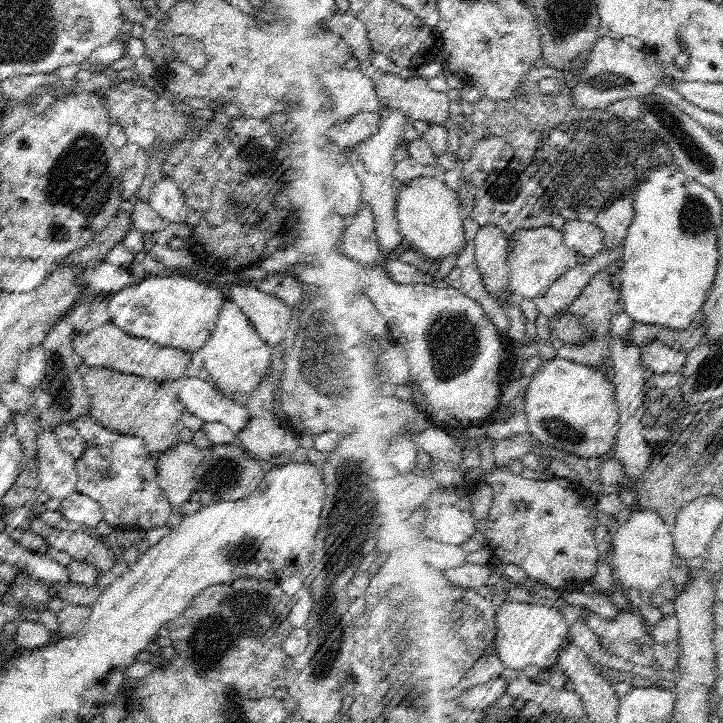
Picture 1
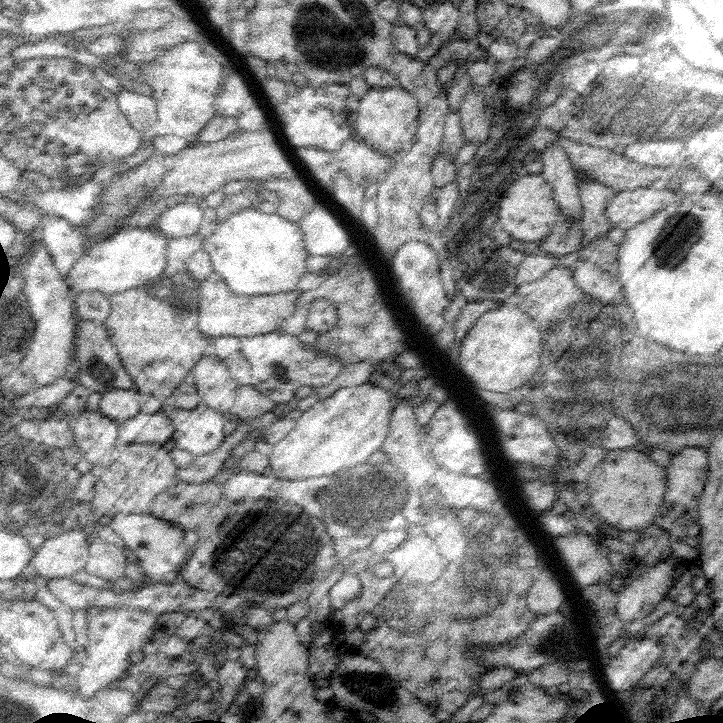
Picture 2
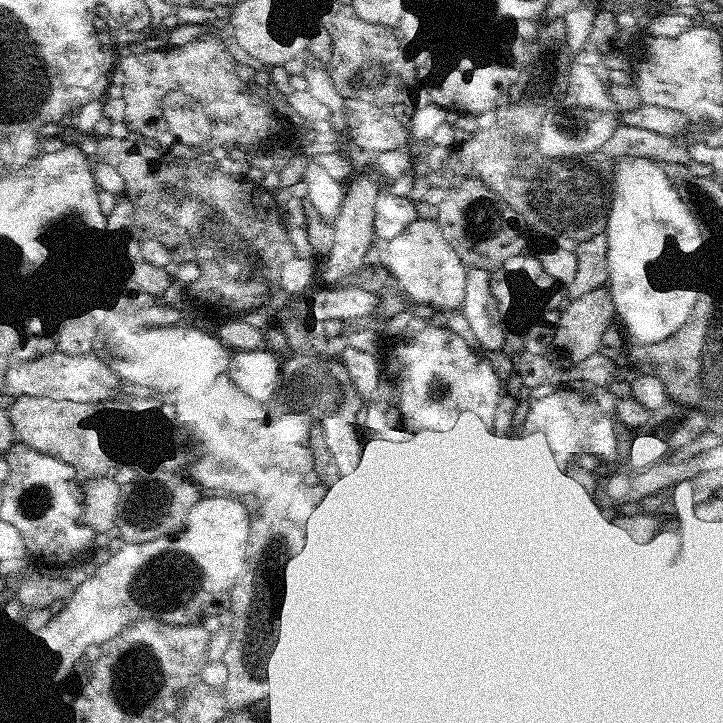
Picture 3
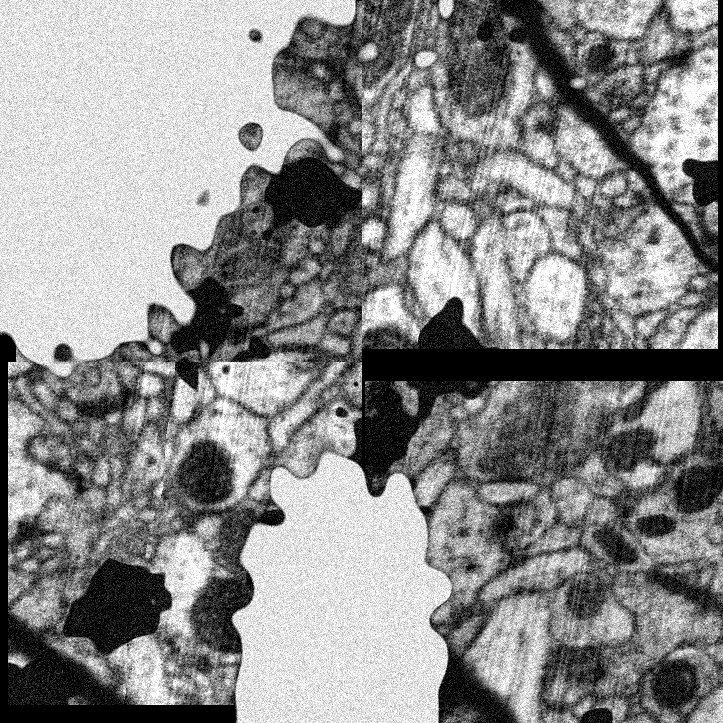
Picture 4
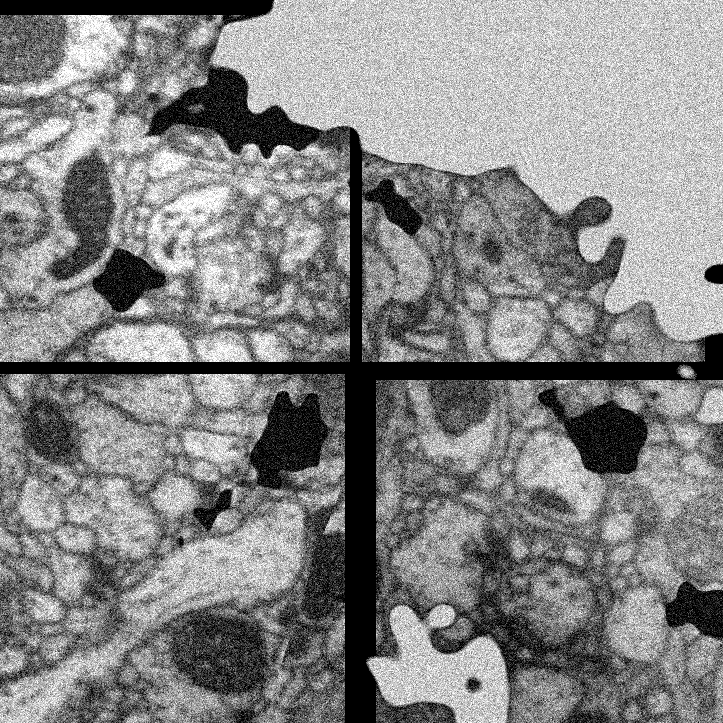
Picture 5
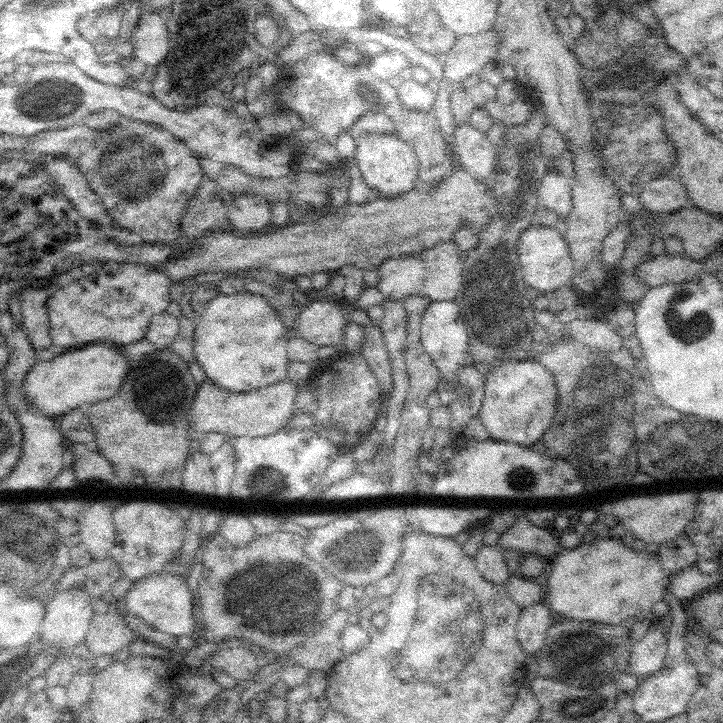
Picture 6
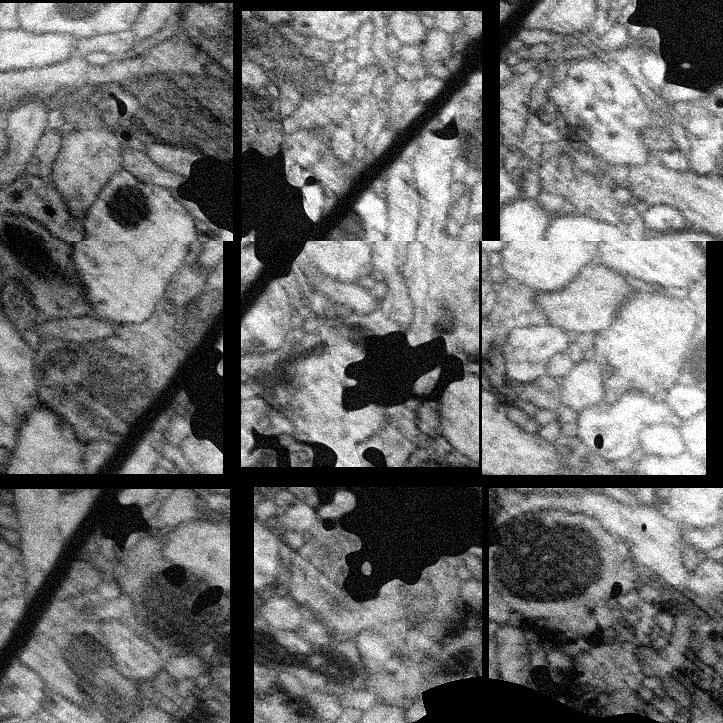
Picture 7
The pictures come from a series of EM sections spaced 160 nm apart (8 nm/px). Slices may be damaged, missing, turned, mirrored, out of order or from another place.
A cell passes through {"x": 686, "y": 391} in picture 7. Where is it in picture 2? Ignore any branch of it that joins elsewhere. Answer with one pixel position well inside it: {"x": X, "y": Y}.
{"x": 121, "y": 405}

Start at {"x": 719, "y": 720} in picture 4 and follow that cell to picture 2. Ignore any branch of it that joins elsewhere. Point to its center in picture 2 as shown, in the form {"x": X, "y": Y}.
{"x": 388, "y": 120}

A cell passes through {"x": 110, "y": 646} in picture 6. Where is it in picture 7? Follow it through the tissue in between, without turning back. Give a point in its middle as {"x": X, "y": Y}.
{"x": 708, "y": 580}

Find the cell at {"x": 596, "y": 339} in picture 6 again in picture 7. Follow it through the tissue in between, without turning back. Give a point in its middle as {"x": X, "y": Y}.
{"x": 189, "y": 282}

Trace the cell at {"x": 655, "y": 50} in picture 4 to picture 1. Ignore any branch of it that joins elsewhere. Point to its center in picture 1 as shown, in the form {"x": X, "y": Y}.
{"x": 491, "y": 246}

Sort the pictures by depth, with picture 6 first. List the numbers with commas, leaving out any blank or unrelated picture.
6, 2, 7, 5, 1, 3, 4

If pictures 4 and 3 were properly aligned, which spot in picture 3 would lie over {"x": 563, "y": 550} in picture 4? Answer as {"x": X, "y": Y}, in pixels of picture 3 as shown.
{"x": 583, "y": 86}

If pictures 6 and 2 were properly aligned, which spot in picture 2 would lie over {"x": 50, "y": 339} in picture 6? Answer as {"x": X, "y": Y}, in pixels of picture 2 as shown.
{"x": 73, "y": 232}

